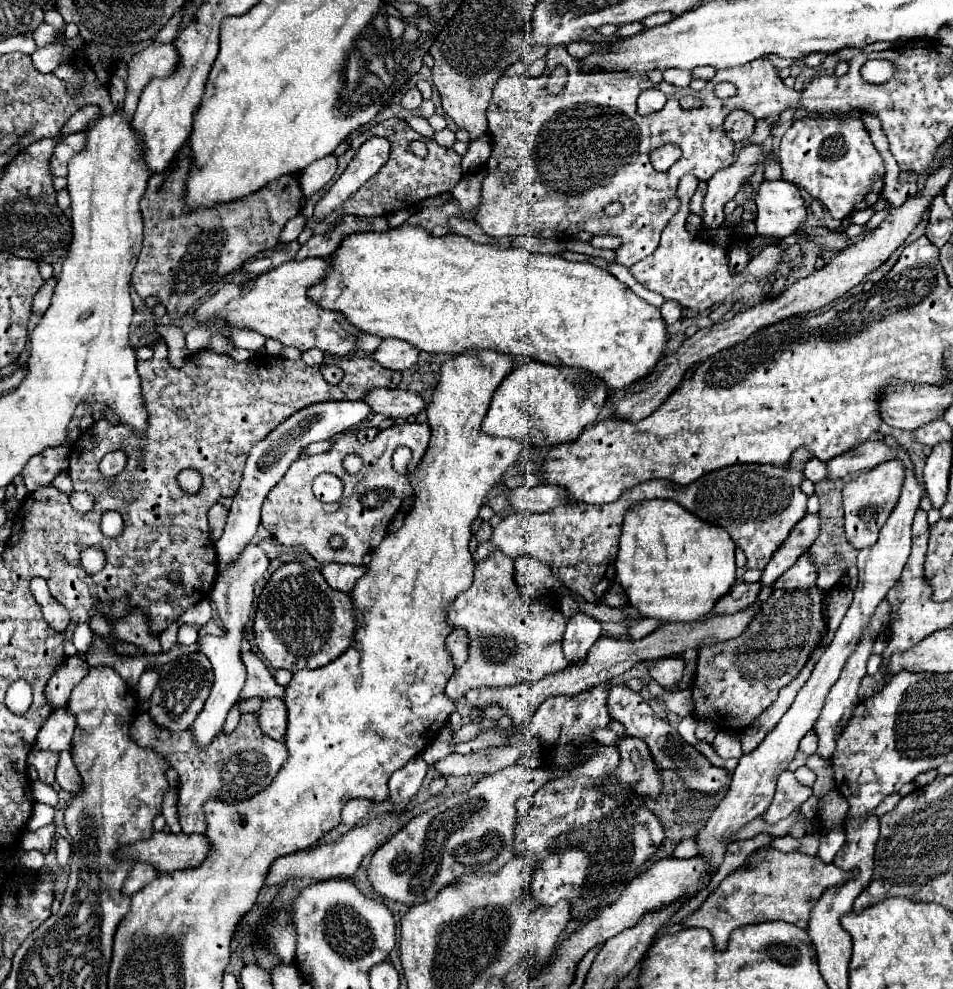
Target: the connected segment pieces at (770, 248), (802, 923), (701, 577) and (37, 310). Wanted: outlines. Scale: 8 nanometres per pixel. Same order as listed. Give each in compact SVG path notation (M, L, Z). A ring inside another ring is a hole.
M682 204L678 214L662 232L658 250L652 256L630 266L630 274L648 290L662 294L666 300L676 300L682 304L682 308L688 308L692 312L706 312L708 308L722 304L742 284L766 280L768 276L774 276L778 272L784 250L780 250L778 244L768 244L758 256L750 258L744 270L732 274L728 262L728 244L718 244L710 236L702 236L698 232L692 234L686 222L688 214L688 204Z
M760 848L748 856L744 868L738 868L736 872L732 872L708 896L708 900L702 904L702 908L690 916L690 922L686 922L686 918L684 918L682 924L710 930L718 950L724 950L728 946L730 934L736 928L748 926L748 924L782 920L782 922L796 924L800 928L808 928L810 912L812 912L814 904L820 900L820 896L828 888L846 884L856 874L858 874L858 870L846 872L834 864L822 862L818 856L808 856L804 852L784 854L778 850Z
M644 500L644 502L634 504L626 512L626 518L624 518L624 524L622 524L622 536L620 536L620 550L618 550L618 556L616 556L616 578L620 580L620 584L624 588L624 594L628 596L628 604L632 608L636 608L640 612L640 616L644 616L644 618L656 618L660 622L690 622L694 618L702 618L704 614L708 614L714 608L714 604L722 596L726 596L730 592L730 588L734 586L734 582L736 582L734 548L736 546L734 546L730 534L726 534L726 530L722 530L720 526L702 522L700 518L696 518L694 514L690 514L686 508L682 508L674 500Z
M48 280L44 282L44 286L38 290L38 294L34 296L34 302L32 302L32 314L34 316L42 316L48 306L50 306L50 298L52 298L52 292L54 292L54 286L56 286L56 280Z

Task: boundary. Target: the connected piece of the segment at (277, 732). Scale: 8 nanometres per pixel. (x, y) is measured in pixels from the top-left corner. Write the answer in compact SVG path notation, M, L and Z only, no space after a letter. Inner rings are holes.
M278 698L264 700L258 712L258 718L262 722L264 734L268 734L270 738L278 742L284 742L286 728L288 728L288 710L286 710L284 700L278 700Z

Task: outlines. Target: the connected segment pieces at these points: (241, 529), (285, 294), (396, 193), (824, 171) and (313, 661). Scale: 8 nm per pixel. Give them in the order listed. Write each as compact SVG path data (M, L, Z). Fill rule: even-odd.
M354 400L354 402L320 402L320 404L312 404L308 408L302 408L298 414L294 414L290 420L282 422L282 426L278 426L274 432L270 432L270 436L262 442L258 442L246 460L244 466L244 478L240 484L238 494L234 496L234 502L230 506L230 516L224 528L224 534L220 536L220 540L216 540L216 554L218 554L218 572L228 570L238 556L242 554L242 550L250 544L250 540L256 534L256 528L260 524L260 506L266 498L266 494L270 492L272 486L276 486L282 476L286 474L286 470L290 468L290 464L298 458L300 450L312 442L320 442L320 440L328 440L344 430L354 428L356 424L366 422L366 418L370 416L372 408L364 402L364 400Z
M328 258L290 260L266 274L256 276L246 286L226 284L210 300L198 306L196 318L200 322L214 318L226 320L232 326L246 326L266 338L280 340L284 346L294 346L300 352L318 348L326 354L334 354L340 358L352 356L358 344L358 336L364 332L350 324L342 312L324 310L318 306L318 302L308 298L310 286L322 282L330 274L330 266L332 264Z
M388 118L376 126L372 126L370 130L358 134L352 144L350 144L350 150L340 156L340 162L338 162L338 170L344 170L348 166L348 162L352 160L352 156L356 154L356 150L370 138L370 136L384 136L390 140L392 144L392 152L390 152L390 158L388 162L382 166L382 170L378 170L354 196L350 202L346 202L342 208L338 208L330 218L326 218L324 222L306 222L306 228L312 230L312 234L326 234L334 228L334 224L344 218L346 214L352 214L352 216L358 216L358 218L368 218L368 216L386 216L386 214L392 214L396 210L408 210L412 206L416 206L418 202L426 200L426 198L432 198L432 196L440 196L444 192L450 192L454 190L454 186L462 180L462 174L460 174L460 162L462 162L462 156L458 156L452 148L442 148L438 146L434 140L418 134L416 130L412 130L404 120L400 118ZM412 140L422 140L426 142L428 146L428 156L426 158L418 158L414 156L410 150L408 150L408 144Z
M806 116L796 120L782 136L780 156L784 180L802 186L820 200L832 218L846 218L856 210L870 208L884 186L884 162L874 148L862 120L844 116Z
M286 562L270 576L260 594L254 634L260 652L274 668L296 672L326 666L354 644L354 630L356 610L352 598L330 588L320 570Z

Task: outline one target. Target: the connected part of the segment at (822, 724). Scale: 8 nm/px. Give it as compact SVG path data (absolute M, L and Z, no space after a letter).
M882 600L880 606L876 608L874 620L870 622L870 630L866 630L866 638L862 638L858 650L848 658L846 668L842 670L838 682L830 688L830 692L828 692L828 696L826 696L826 704L824 704L824 708L822 708L822 712L820 712L820 718L818 718L816 726L814 726L814 730L816 730L816 734L818 734L818 750L816 750L816 752L818 752L822 758L826 758L826 760L828 760L828 758L832 756L832 752L834 752L834 738L836 738L836 734L842 730L842 726L846 726L846 722L850 720L850 714L854 714L854 706L858 704L856 692L858 692L860 680L866 676L866 662L868 662L868 656L872 654L872 642L874 642L874 636L886 628L886 618L890 618L890 604L888 604L886 600Z

